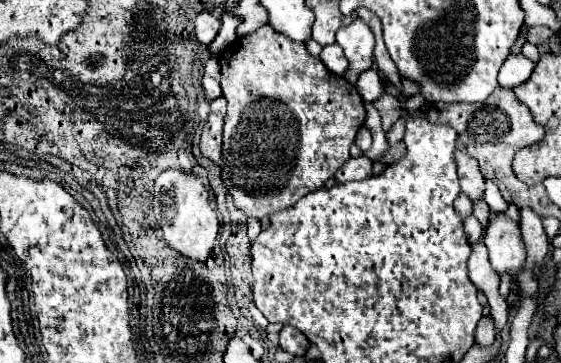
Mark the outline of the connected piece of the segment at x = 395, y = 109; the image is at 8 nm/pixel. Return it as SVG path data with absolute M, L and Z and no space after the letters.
M383 95L383 97L379 97L375 103L373 103L373 107L381 113L381 117L383 117L383 129L385 131L389 131L391 129L391 125L403 115L401 111L403 111L403 107L401 107L401 101L399 99L395 99L395 97L391 97L391 95Z

